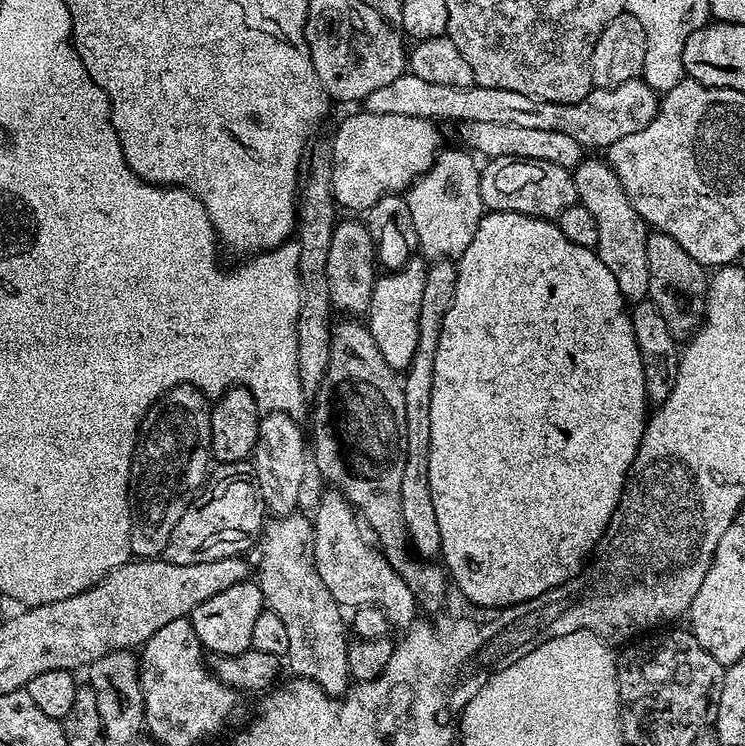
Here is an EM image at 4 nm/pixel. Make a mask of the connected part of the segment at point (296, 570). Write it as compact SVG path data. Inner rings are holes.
M280 514L265 523L258 541L260 561L256 568L260 571L258 583L264 603L267 608L274 610L278 618L282 618L286 626L286 638L290 642L290 650L286 657L286 664L293 668L295 675L301 680L313 680L321 692L336 698L348 691L350 677L348 675L348 645L350 632L346 627L346 620L340 617L342 605L326 590L322 577L318 574L318 566L314 558L314 524L311 519L297 514Z

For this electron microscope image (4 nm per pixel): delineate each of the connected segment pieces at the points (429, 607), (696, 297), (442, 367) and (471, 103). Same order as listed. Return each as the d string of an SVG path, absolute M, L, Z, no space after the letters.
M344 318L344 320L332 328L332 345L330 346L330 362L326 366L326 374L322 378L322 386L314 394L316 405L312 408L312 432L310 428L310 456L314 461L314 468L320 471L322 479L328 483L341 496L348 499L348 503L356 509L361 521L366 525L367 531L374 537L375 543L378 545L381 553L390 562L390 566L394 566L394 570L398 570L398 574L406 582L406 586L410 586L410 590L416 596L416 603L421 609L424 608L428 612L439 613L441 611L440 603L444 600L444 591L450 588L450 580L446 575L445 569L439 563L429 562L420 559L415 555L408 543L408 531L406 530L406 518L402 518L402 470L406 467L406 398L404 397L404 385L401 377L398 375L397 369L392 368L386 362L386 358L382 358L382 350L378 350L378 342L374 342L374 338L370 334L367 323L361 322L356 318Z
M649 231L646 242L646 267L650 269L650 286L648 299L658 306L666 326L678 338L691 337L704 320L704 306L708 299L709 273L704 265L694 262L674 238L665 232Z
M485 211L478 222L478 230L474 230L474 238L470 246L458 258L458 286L454 290L454 302L446 310L446 318L442 322L442 334L438 338L438 350L434 354L434 395L430 398L430 498L434 498L434 514L438 518L438 534L442 534L440 556L443 567L450 577L451 583L460 587L460 592L472 604L480 608L499 610L509 608L511 604L521 604L530 598L538 598L538 594L546 594L546 590L554 590L559 584L573 580L579 572L584 571L590 557L595 553L602 534L618 506L624 493L624 483L628 477L630 466L640 449L644 437L644 426L650 415L650 401L646 394L646 382L642 374L642 354L638 354L638 342L634 338L632 317L626 311L626 301L622 298L622 290L618 290L618 282L614 282L614 274L606 270L606 262L597 258L595 251L582 246L574 246L566 234L551 219L513 212Z
M407 70L394 82L379 87L362 101L363 111L374 114L406 114L406 118L426 118L433 122L454 120L457 125L496 122L526 126L527 129L558 130L559 133L570 134L584 150L607 150L611 144L618 142L618 138L626 138L626 134L635 134L642 130L642 126L650 126L656 117L657 107L658 93L642 78L623 82L613 88L593 87L582 102L559 104L526 98L526 94L518 94L515 90L498 90L477 83L470 88L438 86L434 82L425 82Z

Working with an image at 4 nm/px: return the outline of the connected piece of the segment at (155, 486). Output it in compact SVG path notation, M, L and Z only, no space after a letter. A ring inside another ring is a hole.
M176 384L146 410L140 420L128 487L132 501L130 550L136 558L163 557L170 530L188 509L210 475L212 410L209 397L192 384Z

